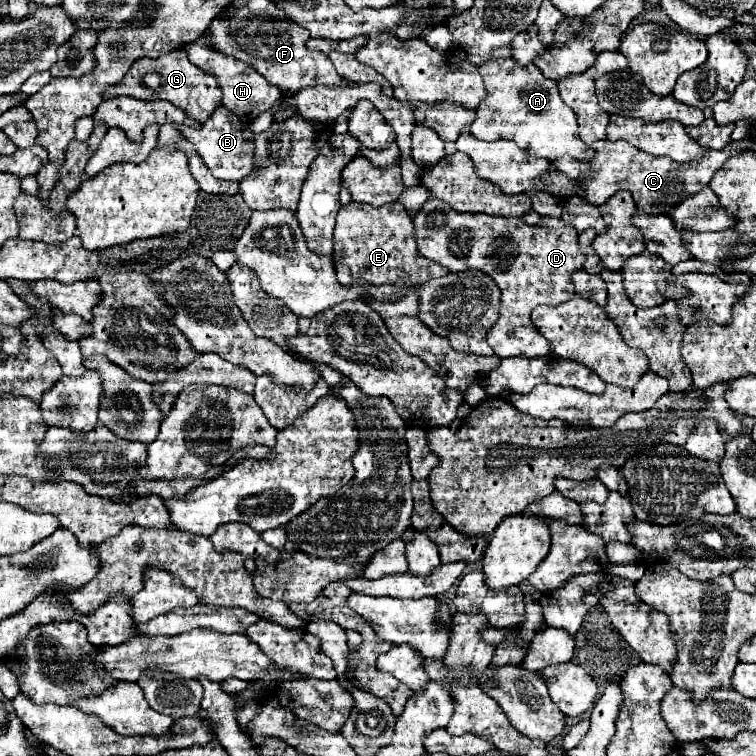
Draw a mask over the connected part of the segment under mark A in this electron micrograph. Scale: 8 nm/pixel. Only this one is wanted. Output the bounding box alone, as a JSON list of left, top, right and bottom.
[470,59,594,159]

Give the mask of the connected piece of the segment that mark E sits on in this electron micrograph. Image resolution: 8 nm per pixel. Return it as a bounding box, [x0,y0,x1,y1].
[332,203,448,285]

